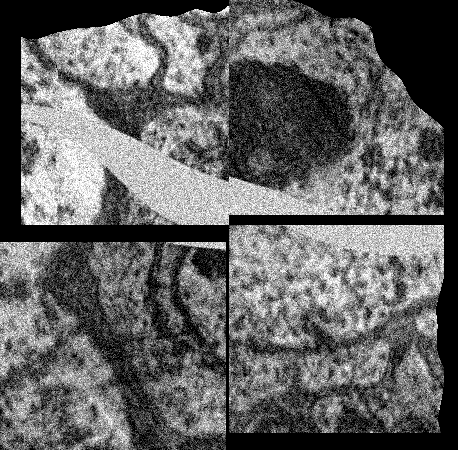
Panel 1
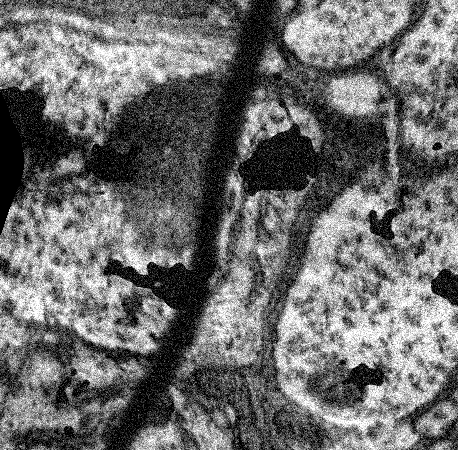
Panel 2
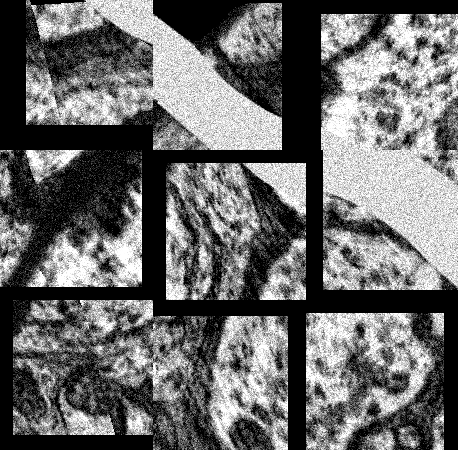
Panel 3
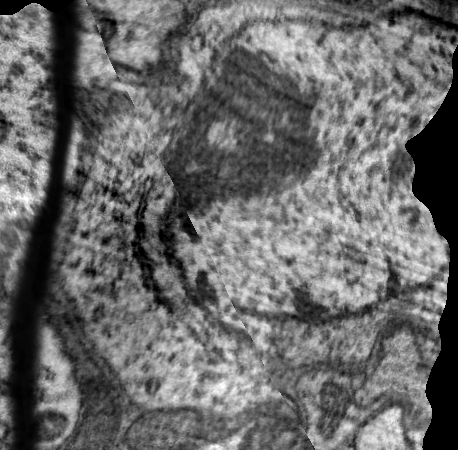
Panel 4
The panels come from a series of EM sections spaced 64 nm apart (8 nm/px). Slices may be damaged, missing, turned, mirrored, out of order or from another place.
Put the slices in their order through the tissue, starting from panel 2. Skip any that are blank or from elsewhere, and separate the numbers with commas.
2, 3, 1, 4

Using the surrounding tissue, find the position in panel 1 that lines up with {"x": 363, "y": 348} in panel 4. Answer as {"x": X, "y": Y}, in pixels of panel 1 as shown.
{"x": 374, "y": 372}

